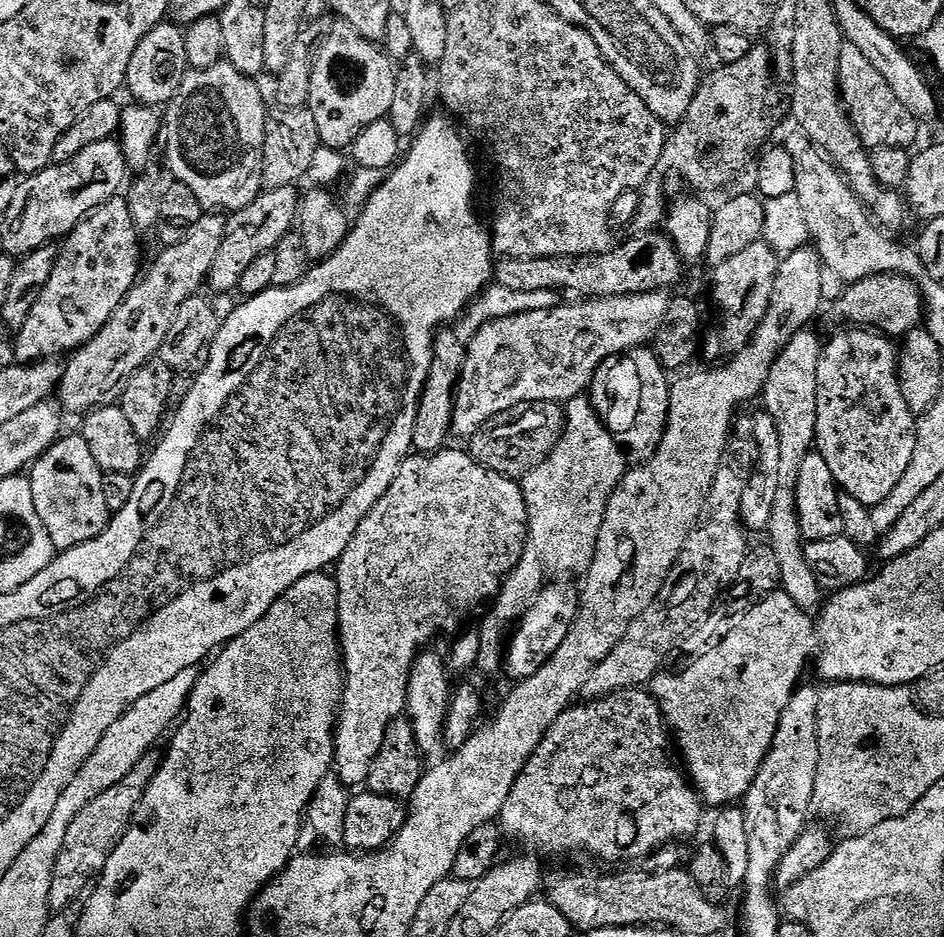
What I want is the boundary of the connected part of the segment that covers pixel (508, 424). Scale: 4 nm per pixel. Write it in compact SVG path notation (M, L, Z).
M550 400L522 402L483 421L467 437L466 451L476 464L510 480L522 480L555 453L565 430L563 407Z

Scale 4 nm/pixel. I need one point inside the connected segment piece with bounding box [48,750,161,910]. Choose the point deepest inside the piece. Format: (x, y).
(92, 837)

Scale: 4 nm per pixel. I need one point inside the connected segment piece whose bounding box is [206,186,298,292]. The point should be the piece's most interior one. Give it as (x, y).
(255, 229)

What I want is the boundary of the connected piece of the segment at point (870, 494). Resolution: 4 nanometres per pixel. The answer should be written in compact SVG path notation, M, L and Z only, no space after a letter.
M840 330L832 341L823 345L818 374L816 375L816 442L815 451L826 458L830 474L834 474L840 492L854 497L873 509L898 486L906 466L916 449L917 417L902 398L900 385L895 379L879 380L876 377L876 356L893 355L894 344L889 337L875 330Z

